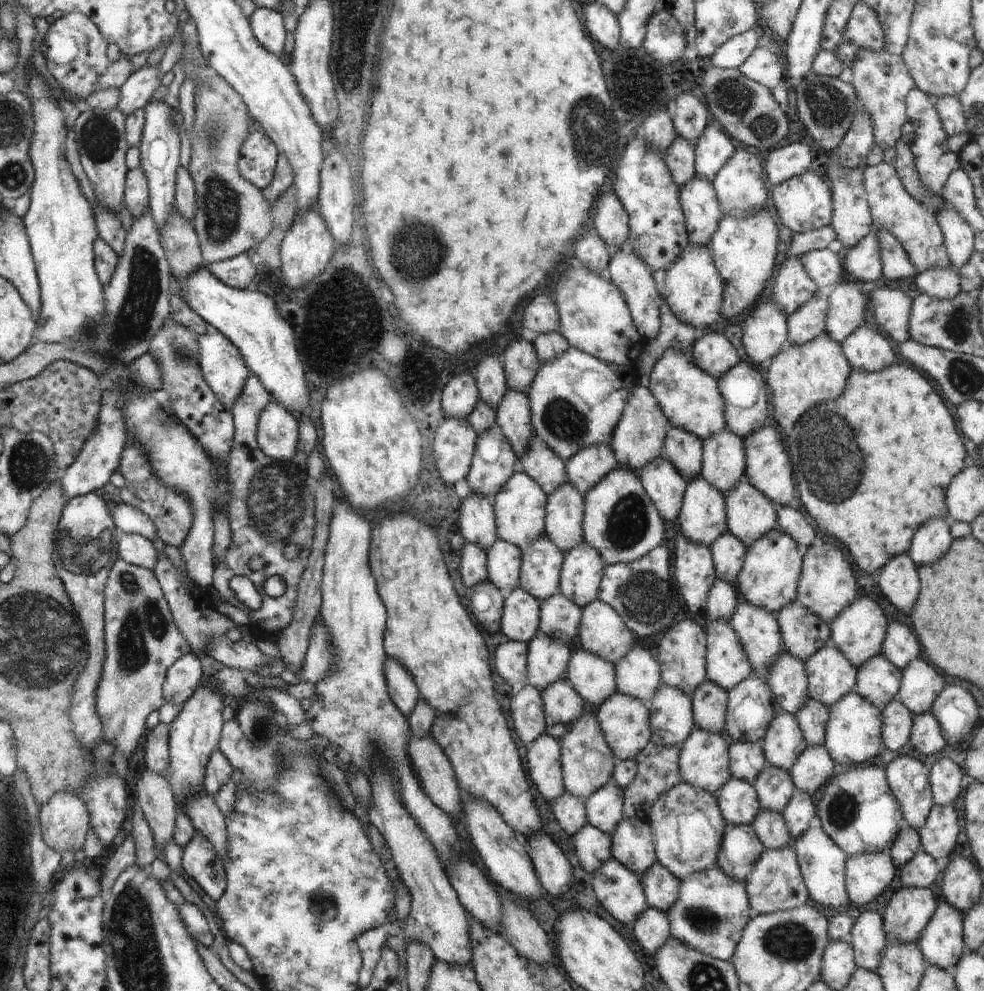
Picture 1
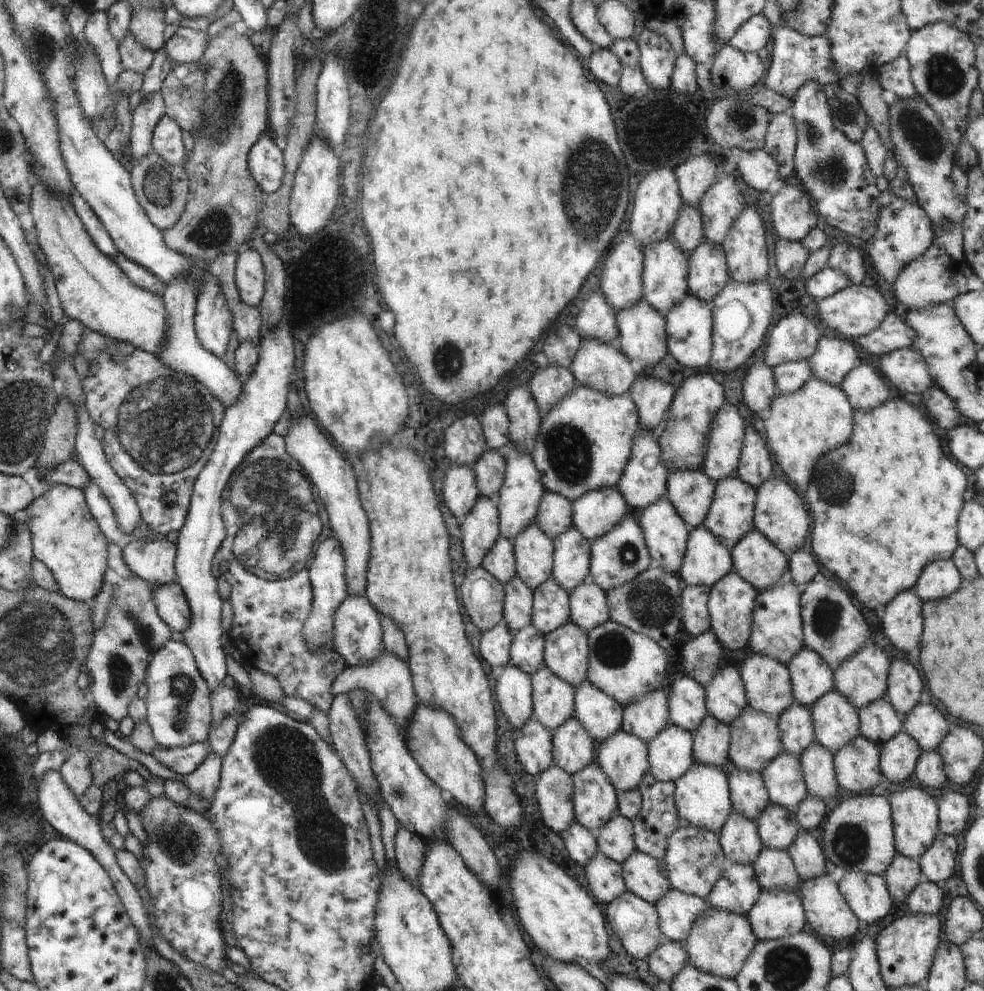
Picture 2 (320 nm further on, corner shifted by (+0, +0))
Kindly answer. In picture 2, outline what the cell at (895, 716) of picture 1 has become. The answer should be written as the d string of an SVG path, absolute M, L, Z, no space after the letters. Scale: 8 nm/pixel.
M899 732L887 742L878 745L878 765L881 776L887 782L899 784L911 776L922 753L918 744L907 733Z

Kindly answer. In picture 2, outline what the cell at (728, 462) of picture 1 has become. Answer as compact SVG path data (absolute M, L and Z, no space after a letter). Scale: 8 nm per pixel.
M736 476L715 481L713 498L702 525L728 551L753 528L752 518L755 497L754 488L741 482L741 479Z

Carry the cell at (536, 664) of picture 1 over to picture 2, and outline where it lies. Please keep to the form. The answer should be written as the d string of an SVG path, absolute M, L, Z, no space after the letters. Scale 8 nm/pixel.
M544 664L530 676L532 717L548 731L573 717L574 689Z

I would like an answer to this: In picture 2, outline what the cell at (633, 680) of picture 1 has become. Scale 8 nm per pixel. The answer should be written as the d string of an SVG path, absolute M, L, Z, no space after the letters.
M649 691L629 705L622 707L621 730L647 744L657 733L671 724L667 691Z

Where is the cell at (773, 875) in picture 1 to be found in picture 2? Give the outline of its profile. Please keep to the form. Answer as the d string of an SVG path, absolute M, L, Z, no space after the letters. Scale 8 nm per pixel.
M761 891L746 912L758 941L775 941L799 933L805 926L800 898L784 891Z

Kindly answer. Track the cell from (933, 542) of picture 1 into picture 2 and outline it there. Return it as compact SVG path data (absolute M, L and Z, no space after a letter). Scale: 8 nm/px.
M936 560L927 564L917 578L917 596L927 600L939 600L960 588L961 575L949 560Z

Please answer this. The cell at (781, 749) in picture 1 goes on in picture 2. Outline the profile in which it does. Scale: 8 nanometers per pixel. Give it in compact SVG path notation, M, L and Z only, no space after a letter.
M780 752L764 766L760 775L771 804L793 811L806 797L808 792L799 763L793 755Z

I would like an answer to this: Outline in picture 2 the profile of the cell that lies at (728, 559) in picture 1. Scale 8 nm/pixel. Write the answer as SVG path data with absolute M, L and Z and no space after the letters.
M735 572L727 573L709 588L706 609L708 612L710 631L715 635L716 641L722 648L737 652L745 648L750 637L751 615L754 605L756 590L745 582Z

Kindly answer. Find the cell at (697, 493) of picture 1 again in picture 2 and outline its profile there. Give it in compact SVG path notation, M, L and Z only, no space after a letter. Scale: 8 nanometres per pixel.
M701 524L689 529L678 578L683 586L709 588L732 571L730 552Z

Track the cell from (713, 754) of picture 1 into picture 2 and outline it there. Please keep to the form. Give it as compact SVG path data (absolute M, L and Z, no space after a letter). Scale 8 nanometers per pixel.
M691 763L685 774L673 782L674 805L679 822L697 826L717 835L733 812L726 778L727 774L722 770L709 765Z

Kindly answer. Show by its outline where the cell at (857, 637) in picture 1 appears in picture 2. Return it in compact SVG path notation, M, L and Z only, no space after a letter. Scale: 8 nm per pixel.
M866 642L832 670L833 690L855 710L862 709L884 697L890 661L877 646Z

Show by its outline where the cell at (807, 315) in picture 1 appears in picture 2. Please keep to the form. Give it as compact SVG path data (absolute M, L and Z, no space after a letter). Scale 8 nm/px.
M806 360L783 363L772 368L776 388L775 397L784 397L799 390L810 379L810 370Z

